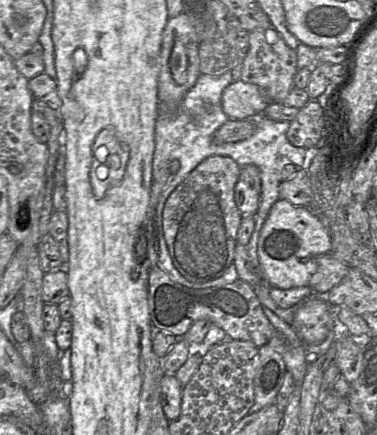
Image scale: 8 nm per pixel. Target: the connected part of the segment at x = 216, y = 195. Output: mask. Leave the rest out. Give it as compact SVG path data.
M210 156L187 175L165 203L162 237L173 265L192 283L217 279L234 262L236 237L243 217L234 200L240 170L228 156Z

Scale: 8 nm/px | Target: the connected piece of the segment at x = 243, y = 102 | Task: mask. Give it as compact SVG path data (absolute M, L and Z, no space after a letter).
M241 79L229 84L221 97L222 110L230 119L245 119L263 114L269 103L257 85Z

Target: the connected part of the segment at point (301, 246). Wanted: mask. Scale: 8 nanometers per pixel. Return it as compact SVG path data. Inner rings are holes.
M278 199L272 206L258 240L258 257L263 280L272 287L290 289L308 286L316 271L316 258L330 252L330 235L320 219L307 207Z

